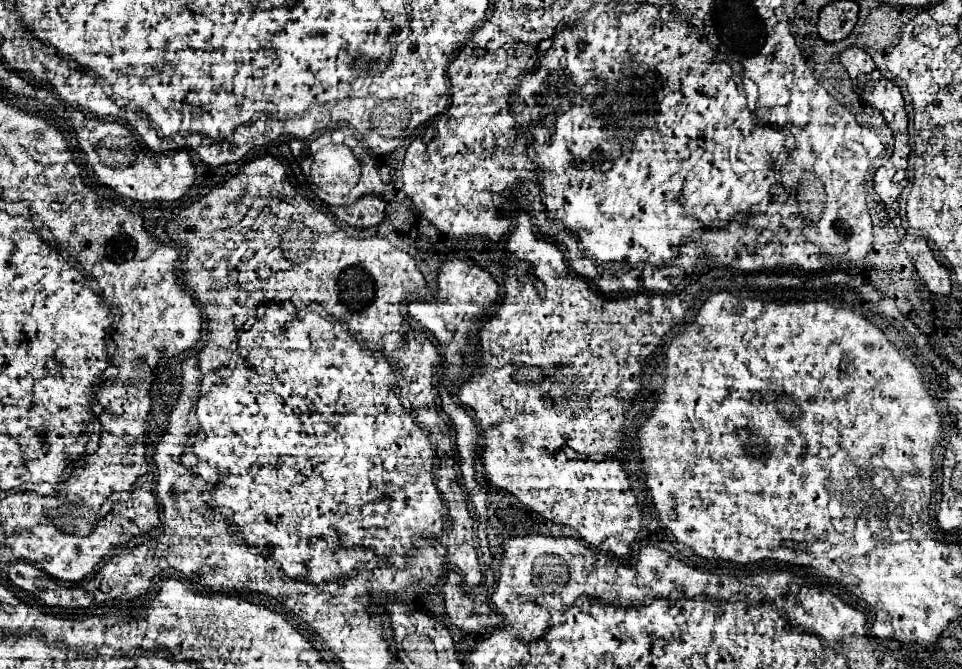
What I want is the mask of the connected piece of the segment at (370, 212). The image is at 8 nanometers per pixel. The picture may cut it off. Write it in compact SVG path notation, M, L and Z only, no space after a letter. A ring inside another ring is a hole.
M365 194L357 200L357 204L333 208L335 216L353 228L377 226L385 216L383 210L385 210L385 202L379 194Z

